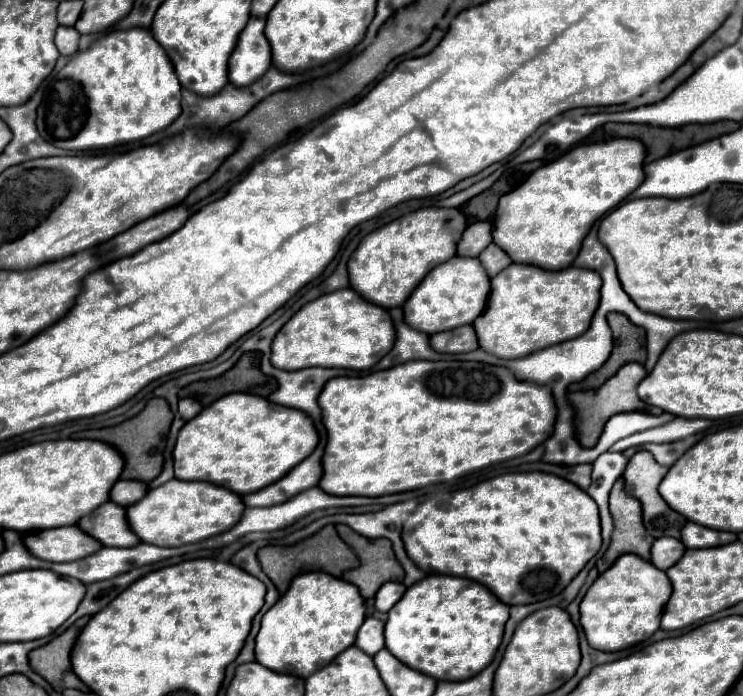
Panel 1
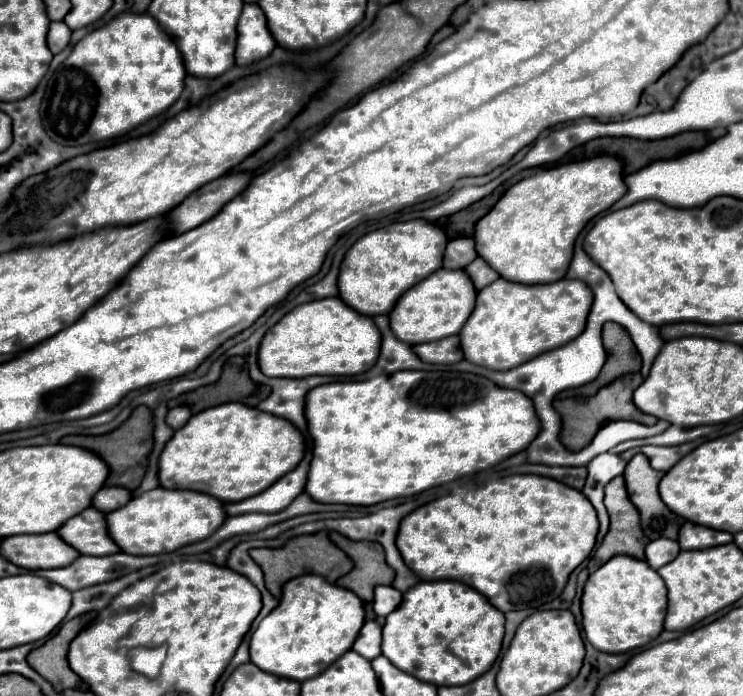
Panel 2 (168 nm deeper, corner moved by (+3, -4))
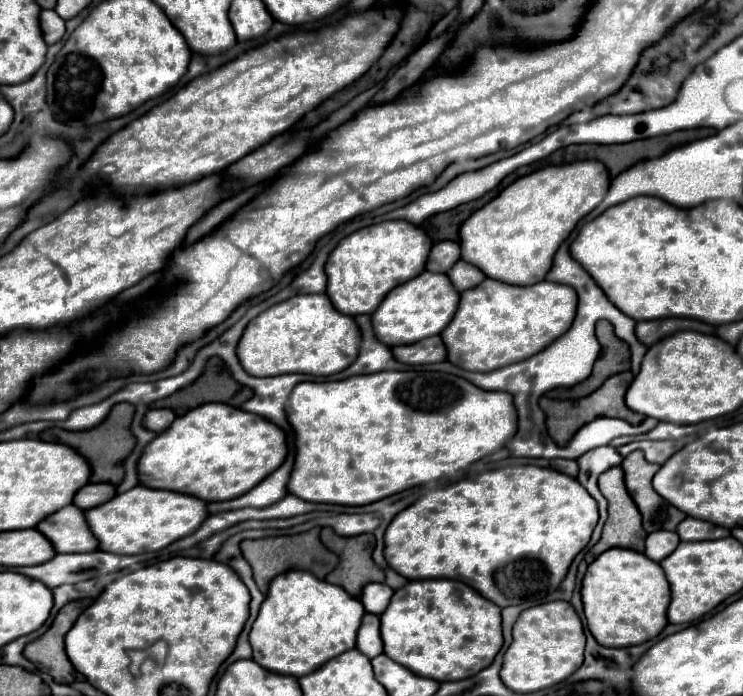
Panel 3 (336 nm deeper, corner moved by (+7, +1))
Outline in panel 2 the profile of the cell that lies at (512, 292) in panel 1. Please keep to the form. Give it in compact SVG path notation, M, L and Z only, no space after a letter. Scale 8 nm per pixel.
M496 279L496 283L478 291L474 313L460 331L464 357L488 369L512 369L544 351L552 351L576 339L584 331L592 301L592 289L576 279L538 285Z

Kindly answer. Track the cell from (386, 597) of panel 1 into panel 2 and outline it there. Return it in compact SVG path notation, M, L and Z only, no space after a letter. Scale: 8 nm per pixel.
M380 585L374 591L374 613L386 617L402 603L402 593L390 585Z

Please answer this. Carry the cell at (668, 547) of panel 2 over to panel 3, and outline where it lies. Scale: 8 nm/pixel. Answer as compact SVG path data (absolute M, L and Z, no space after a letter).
M660 530L660 532L652 532L648 538L646 538L646 556L650 560L664 560L666 556L670 556L676 546L680 544L680 538L676 532L668 532L668 530Z

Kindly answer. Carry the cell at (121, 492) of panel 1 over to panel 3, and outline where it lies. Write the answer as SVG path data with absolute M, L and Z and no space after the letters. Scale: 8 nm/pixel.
M86 484L76 492L76 498L72 500L72 504L82 510L90 510L108 502L110 498L114 498L114 494L116 490L112 484Z

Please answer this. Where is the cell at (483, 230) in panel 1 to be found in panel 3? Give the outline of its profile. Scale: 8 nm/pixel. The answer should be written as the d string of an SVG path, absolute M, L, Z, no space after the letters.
M438 242L432 246L428 262L426 262L426 270L428 272L442 272L448 270L448 266L452 266L454 262L458 262L460 258L460 246L456 242Z

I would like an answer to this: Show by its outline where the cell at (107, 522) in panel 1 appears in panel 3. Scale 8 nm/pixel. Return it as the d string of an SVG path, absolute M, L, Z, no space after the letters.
M72 504L44 518L44 522L36 526L36 530L40 530L40 534L44 534L60 554L88 552L98 548L96 538L88 530L84 512Z

